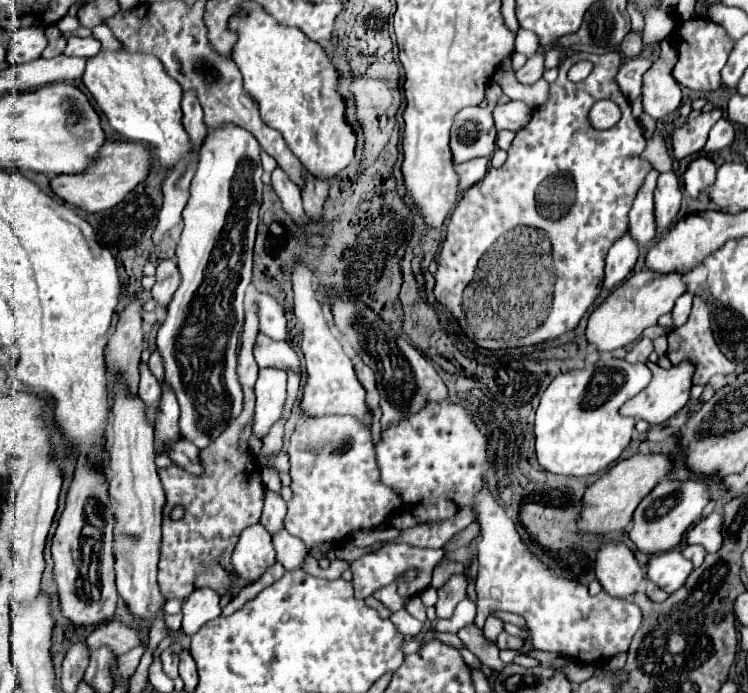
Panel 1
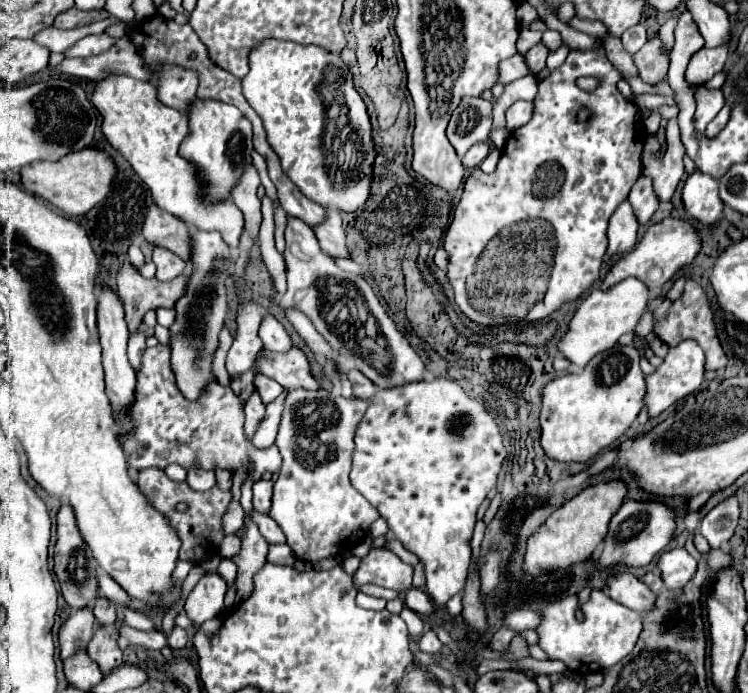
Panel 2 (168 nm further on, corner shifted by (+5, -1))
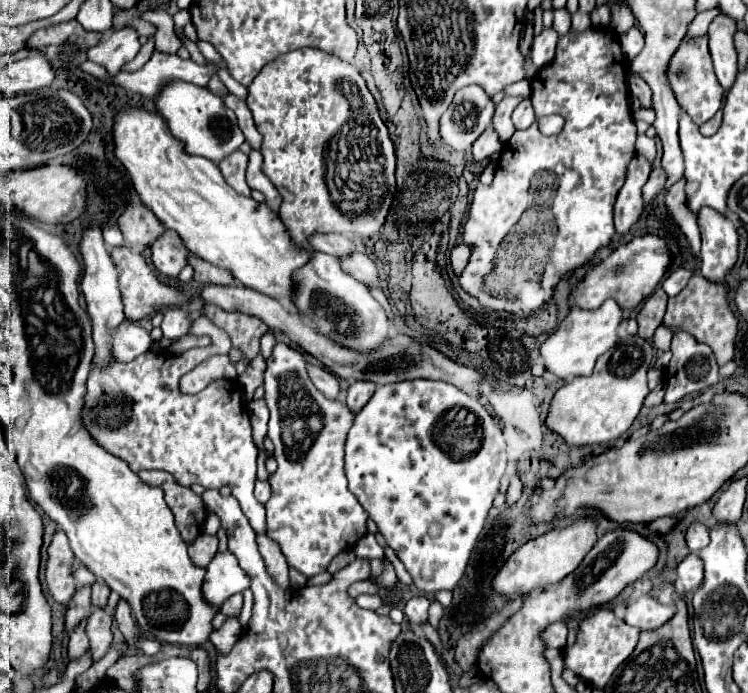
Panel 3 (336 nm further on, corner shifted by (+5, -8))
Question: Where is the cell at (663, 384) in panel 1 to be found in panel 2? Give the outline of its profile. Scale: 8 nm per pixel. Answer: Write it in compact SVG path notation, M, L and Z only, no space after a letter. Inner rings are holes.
M689 339L689 341L681 341L681 345L677 347L671 347L663 363L657 367L657 371L645 377L647 381L645 405L649 407L649 417L657 417L661 411L671 407L677 399L683 399L685 395L699 389L699 385L703 383L703 377L705 377L705 353L697 345L697 341Z

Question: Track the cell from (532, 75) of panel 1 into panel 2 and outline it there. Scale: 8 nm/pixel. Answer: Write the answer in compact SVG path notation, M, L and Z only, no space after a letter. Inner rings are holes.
M539 41L537 45L533 45L533 47L525 53L527 63L529 63L529 67L531 67L535 73L539 73L539 71L545 67L547 55L549 55L549 49L547 49L545 43L541 43L541 41Z

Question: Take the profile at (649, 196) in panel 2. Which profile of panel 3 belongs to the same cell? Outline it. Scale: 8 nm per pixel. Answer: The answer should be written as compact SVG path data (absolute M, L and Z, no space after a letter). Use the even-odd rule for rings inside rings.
M653 168L653 170L651 170L649 180L647 180L647 184L643 186L643 202L645 202L645 206L653 204L653 200L663 192L665 180L667 180L667 176L665 176L665 170L663 170L663 168Z

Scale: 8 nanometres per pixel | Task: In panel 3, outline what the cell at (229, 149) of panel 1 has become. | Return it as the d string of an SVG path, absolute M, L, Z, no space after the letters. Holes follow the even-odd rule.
M185 82L167 84L163 88L163 94L155 100L155 106L159 114L167 120L173 136L185 144L185 154L189 156L203 156L219 164L223 158L239 150L239 146L245 142L245 136L237 126L237 116L231 110L227 112L223 100L207 88Z

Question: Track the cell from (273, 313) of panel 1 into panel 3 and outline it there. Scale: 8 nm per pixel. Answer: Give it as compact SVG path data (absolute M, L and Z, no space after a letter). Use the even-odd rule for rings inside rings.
M277 342L273 346L271 358L267 360L263 386L265 386L265 402L271 412L269 438L275 444L273 456L279 468L269 478L273 494L265 504L265 510L267 510L267 536L281 546L281 552L291 568L297 568L301 574L311 578L319 572L325 572L337 554L353 548L367 534L367 512L363 510L355 494L349 492L347 476L343 472L345 438L355 420L355 414L345 406L345 402L325 398L309 380L305 364L307 364L305 356L299 350L287 346L285 342Z

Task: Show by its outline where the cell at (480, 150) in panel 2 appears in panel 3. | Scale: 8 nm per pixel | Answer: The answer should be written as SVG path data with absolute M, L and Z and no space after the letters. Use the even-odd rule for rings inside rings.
M489 126L489 128L475 140L475 144L473 144L473 148L471 148L471 154L473 154L473 160L475 160L475 162L481 162L481 160L487 160L487 158L491 158L493 154L501 152L501 148L503 148L503 144L499 142L497 134L493 132L493 128Z

